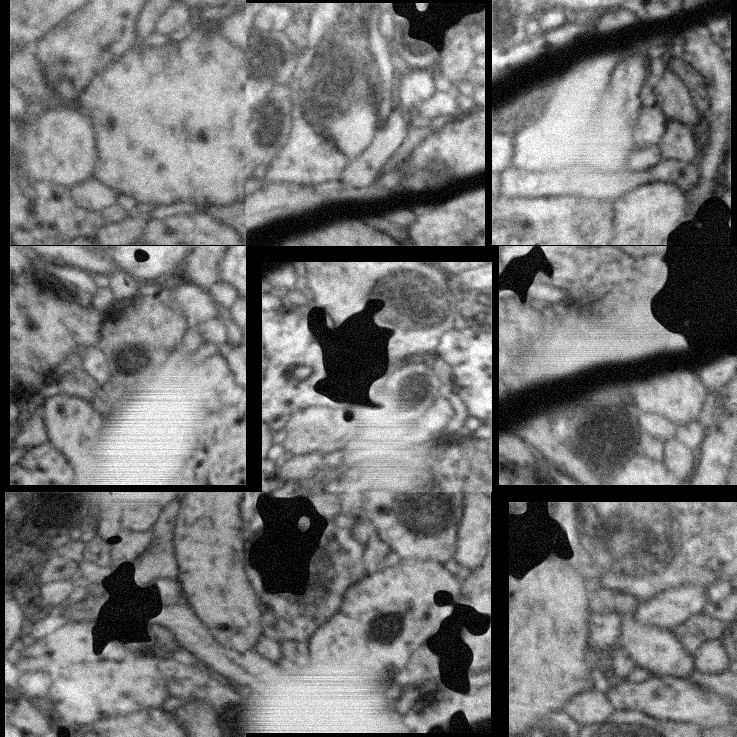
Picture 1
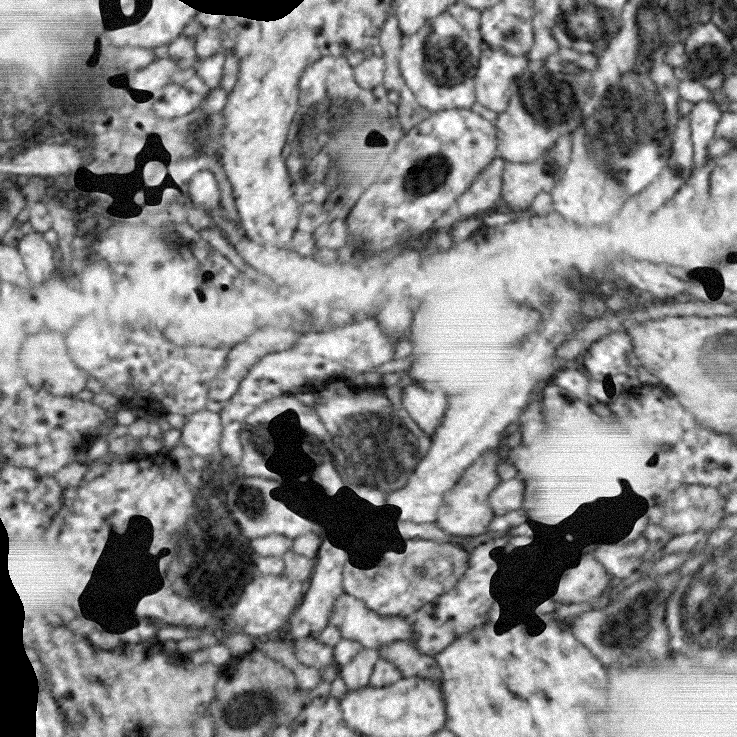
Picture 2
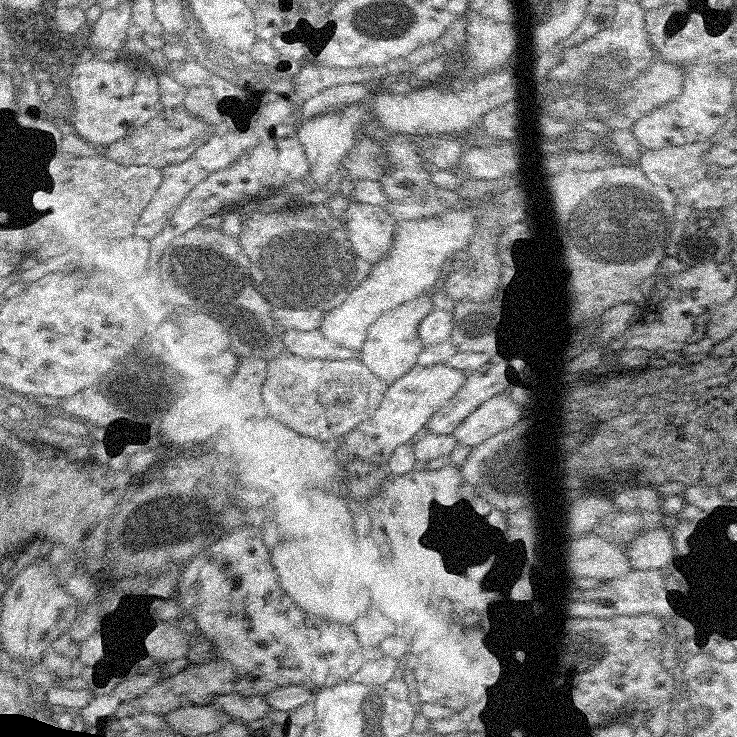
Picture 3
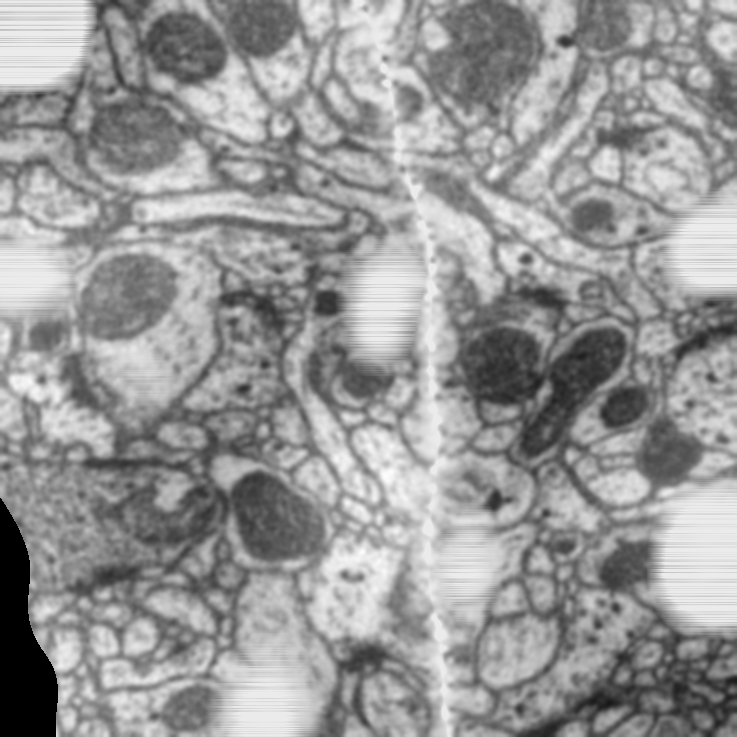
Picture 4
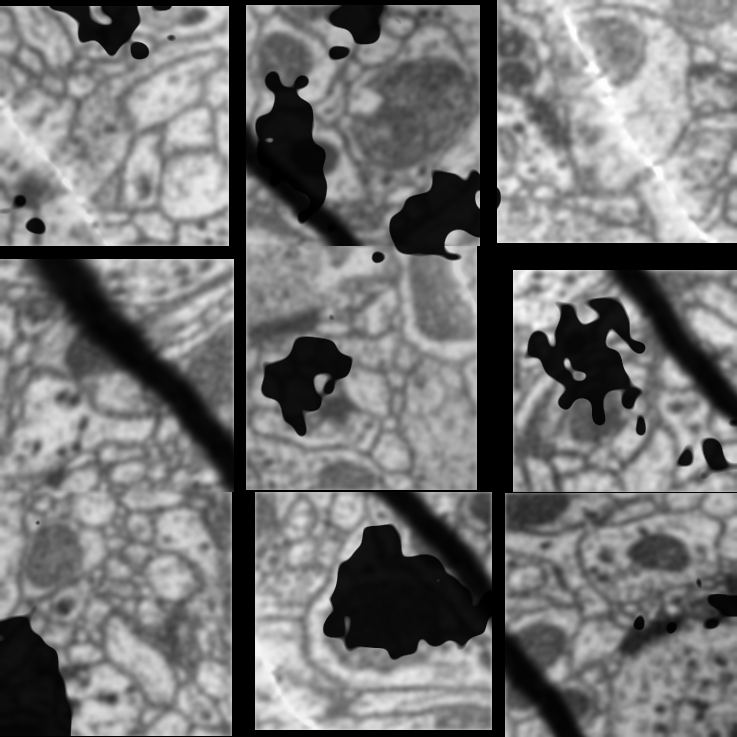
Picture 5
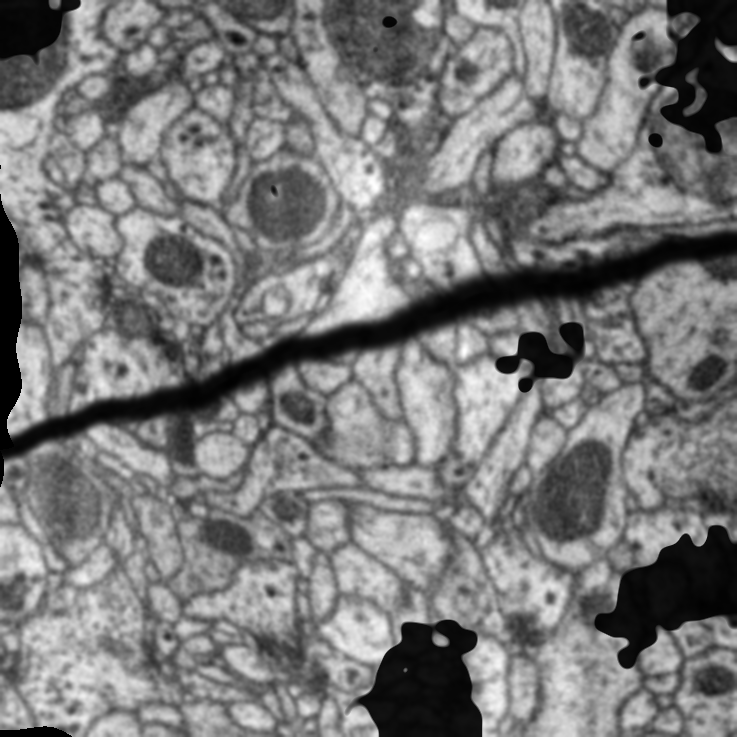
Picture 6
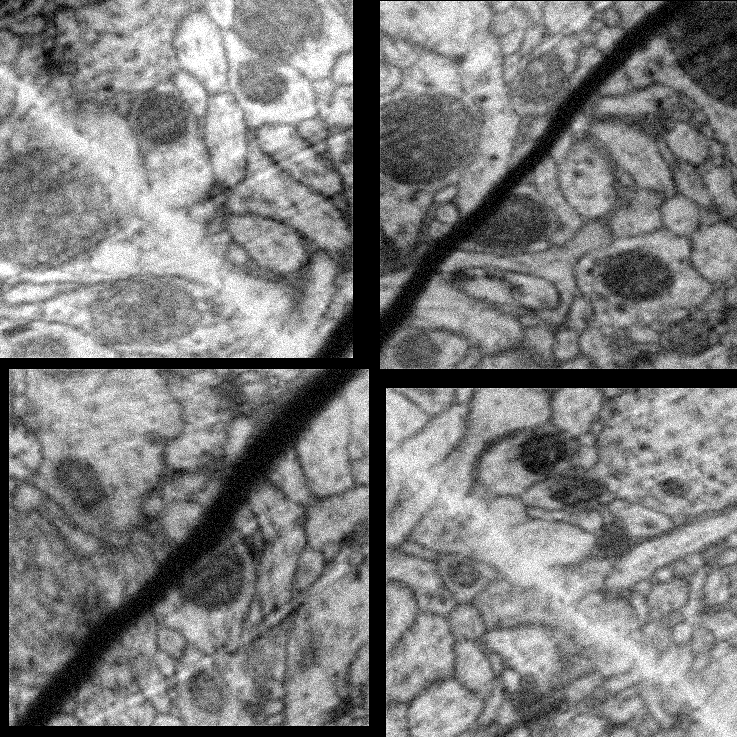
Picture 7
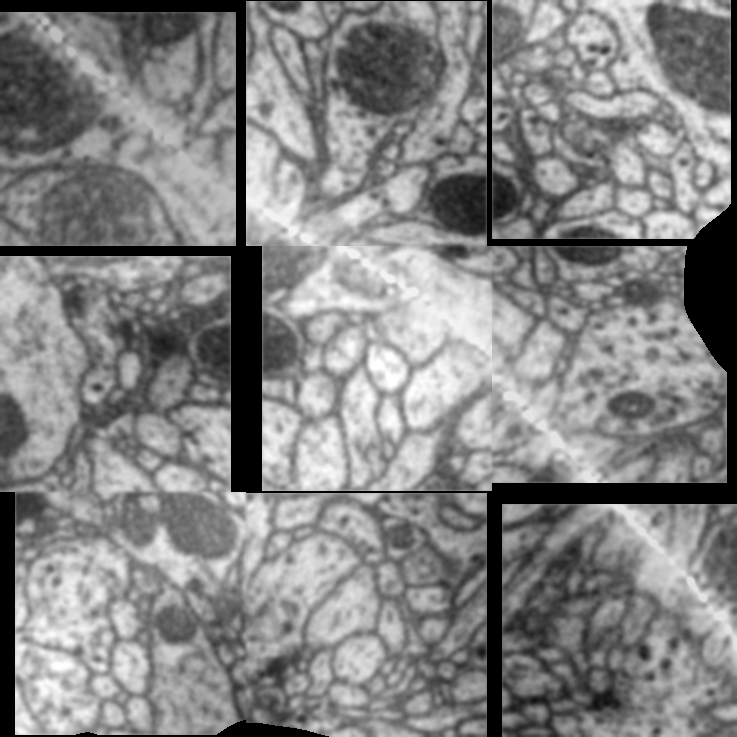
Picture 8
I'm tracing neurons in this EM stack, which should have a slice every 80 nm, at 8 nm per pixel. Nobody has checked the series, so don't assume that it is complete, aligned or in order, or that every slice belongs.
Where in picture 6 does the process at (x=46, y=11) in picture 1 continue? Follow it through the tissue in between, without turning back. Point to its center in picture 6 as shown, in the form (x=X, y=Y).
(x=358, y=438)

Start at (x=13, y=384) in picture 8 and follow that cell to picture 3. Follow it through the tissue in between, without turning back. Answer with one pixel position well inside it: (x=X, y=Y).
(x=595, y=238)

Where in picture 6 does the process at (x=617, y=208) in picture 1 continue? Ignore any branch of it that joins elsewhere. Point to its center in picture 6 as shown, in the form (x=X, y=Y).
(x=484, y=401)

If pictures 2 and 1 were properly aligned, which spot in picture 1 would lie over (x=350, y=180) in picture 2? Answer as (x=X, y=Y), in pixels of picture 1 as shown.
(x=313, y=611)

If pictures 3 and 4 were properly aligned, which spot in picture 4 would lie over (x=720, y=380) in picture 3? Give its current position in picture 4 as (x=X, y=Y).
(x=9, y=481)

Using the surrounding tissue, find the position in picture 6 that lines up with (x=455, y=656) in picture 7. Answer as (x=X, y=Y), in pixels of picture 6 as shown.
(x=341, y=591)

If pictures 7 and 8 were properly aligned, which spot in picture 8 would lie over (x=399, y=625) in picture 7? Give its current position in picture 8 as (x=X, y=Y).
(x=346, y=569)

